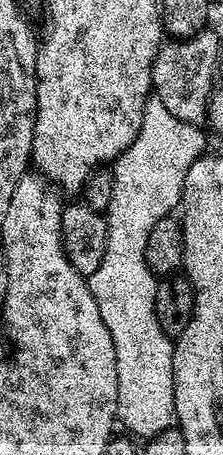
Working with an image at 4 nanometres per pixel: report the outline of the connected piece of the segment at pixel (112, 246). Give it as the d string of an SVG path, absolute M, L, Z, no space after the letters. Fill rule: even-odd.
M151 95L144 106L144 118L140 126L140 134L136 138L136 142L132 142L132 146L128 146L128 150L124 150L124 154L113 161L112 171L114 174L114 193L112 194L112 202L105 210L106 225L108 226L108 246L104 250L104 262L100 262L100 266L93 274L88 277L90 293L92 298L96 298L98 309L100 310L100 318L104 318L104 326L108 326L108 332L112 334L112 342L116 346L116 376L118 378L118 415L117 419L127 428L125 431L130 432L146 432L145 434L153 434L155 432L163 432L165 428L171 427L172 424L172 393L174 391L174 340L164 334L164 330L160 330L160 322L156 322L156 314L154 313L154 299L156 298L156 279L153 270L146 265L144 258L144 245L148 243L148 234L152 231L152 226L156 226L156 222L162 216L169 216L182 203L182 191L184 190L184 178L188 174L188 170L192 166L192 162L196 162L207 151L206 136L202 133L203 129L197 124L189 124L180 118L176 118L176 114L172 114L172 110L168 110L168 106L164 106L164 102L160 102L160 98Z

